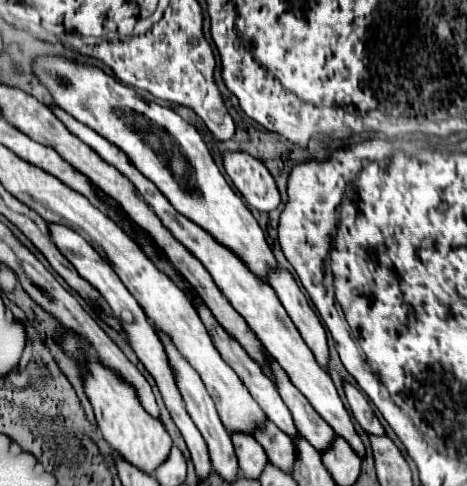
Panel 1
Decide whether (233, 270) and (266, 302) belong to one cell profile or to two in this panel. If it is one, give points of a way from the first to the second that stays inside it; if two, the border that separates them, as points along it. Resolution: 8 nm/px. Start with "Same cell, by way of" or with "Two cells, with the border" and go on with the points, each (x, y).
Same cell, by way of (248, 287)

